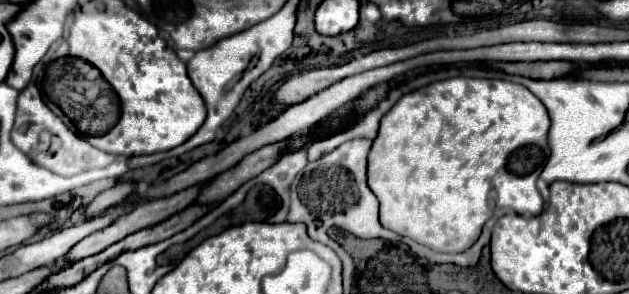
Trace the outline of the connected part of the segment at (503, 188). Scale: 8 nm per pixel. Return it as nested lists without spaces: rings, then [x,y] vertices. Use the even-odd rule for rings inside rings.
[[[457,76],[457,78],[433,82],[433,84],[419,88],[415,92],[403,94],[397,100],[397,104],[383,116],[379,134],[373,140],[373,146],[371,146],[371,152],[367,158],[369,160],[367,184],[379,200],[379,222],[381,222],[381,226],[387,230],[393,230],[401,236],[413,238],[415,242],[419,242],[419,244],[435,250],[435,252],[463,252],[475,244],[475,240],[481,234],[483,224],[491,218],[491,214],[497,208],[511,208],[521,216],[537,216],[543,210],[543,198],[541,198],[535,182],[537,182],[537,178],[539,178],[539,174],[541,174],[541,170],[549,158],[549,148],[545,150],[547,132],[549,132],[549,114],[547,114],[547,110],[543,110],[543,104],[539,102],[539,98],[535,98],[525,86],[519,86],[519,84],[513,84],[507,80]]]

